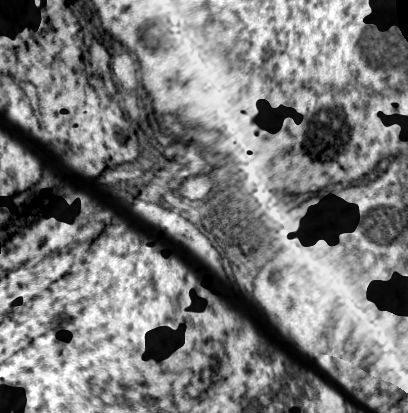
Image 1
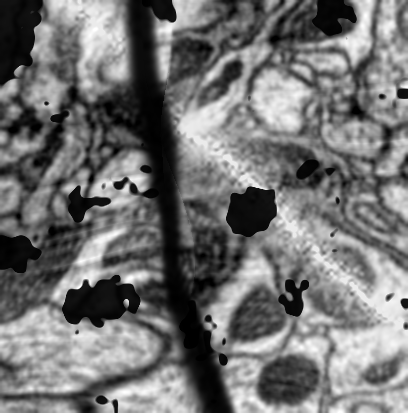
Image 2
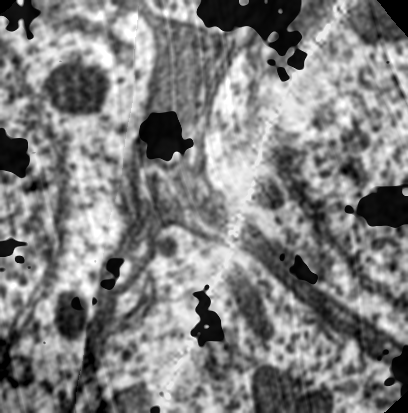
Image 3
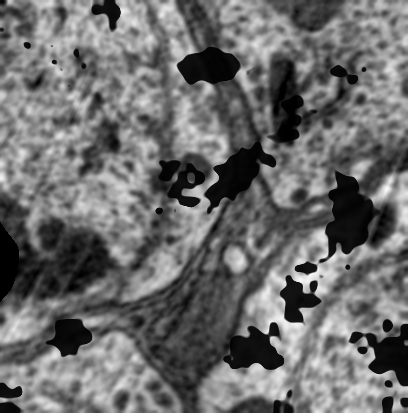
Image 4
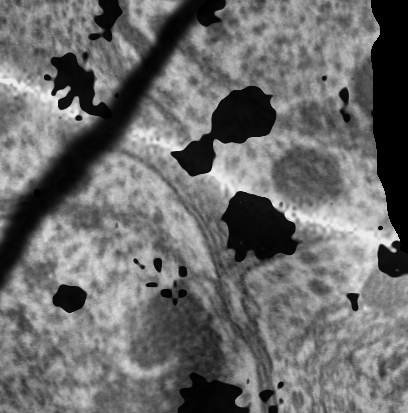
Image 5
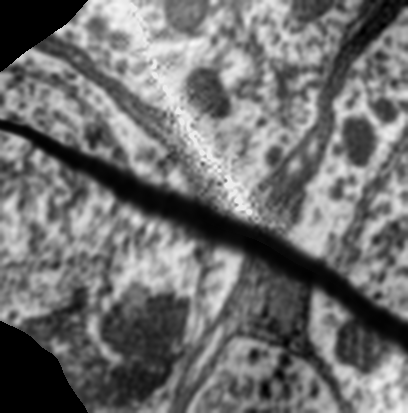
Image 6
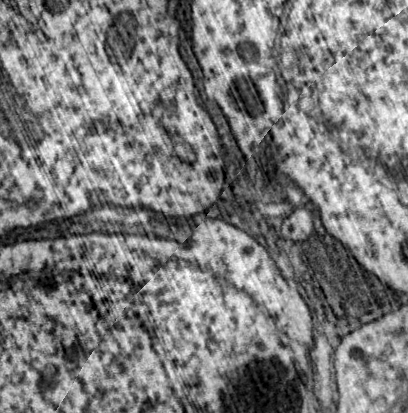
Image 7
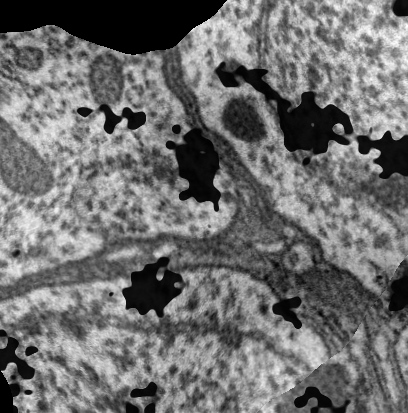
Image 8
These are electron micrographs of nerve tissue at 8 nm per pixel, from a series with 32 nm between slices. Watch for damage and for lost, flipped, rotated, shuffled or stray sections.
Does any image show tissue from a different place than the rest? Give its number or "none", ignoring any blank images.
2

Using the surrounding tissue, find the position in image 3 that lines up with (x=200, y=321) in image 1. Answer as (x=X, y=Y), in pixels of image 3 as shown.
(x=346, y=112)

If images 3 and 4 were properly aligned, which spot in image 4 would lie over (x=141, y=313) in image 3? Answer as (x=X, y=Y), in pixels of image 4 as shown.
(x=355, y=154)

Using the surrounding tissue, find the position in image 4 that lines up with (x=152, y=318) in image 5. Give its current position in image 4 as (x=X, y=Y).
(x=81, y=236)

